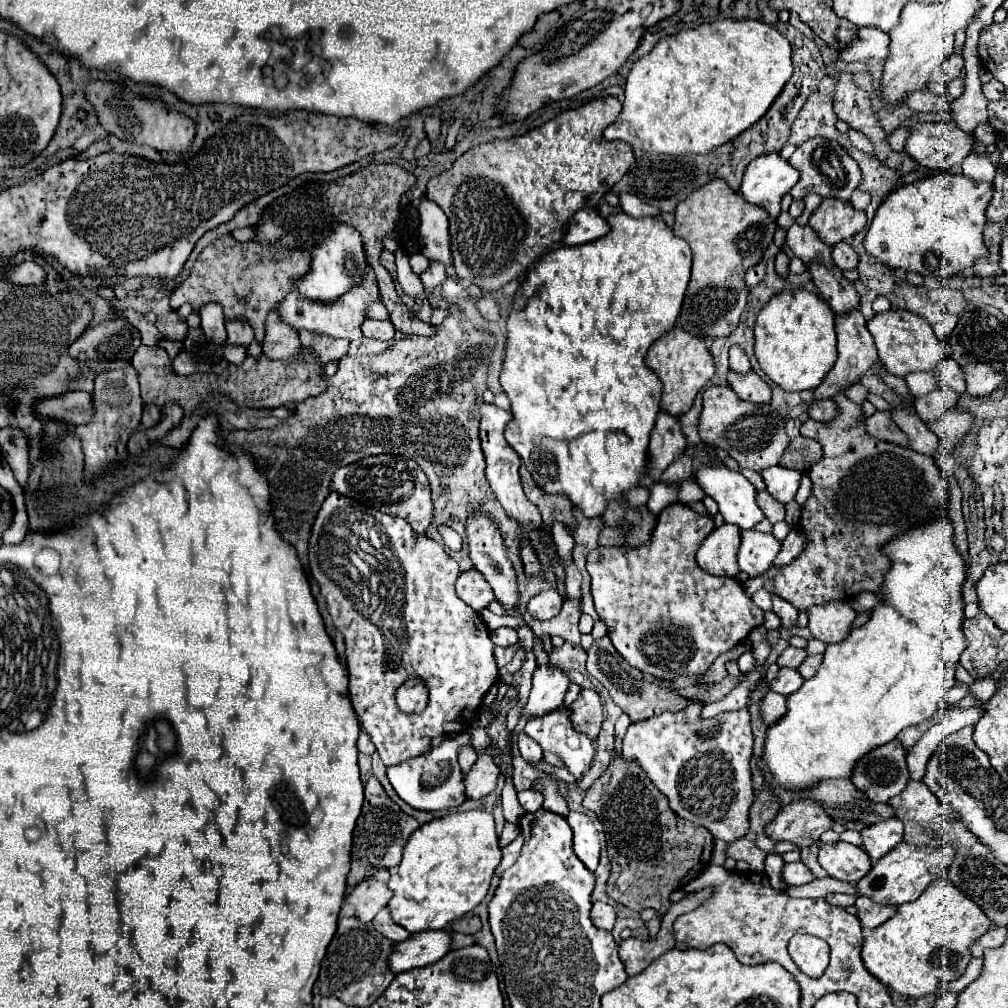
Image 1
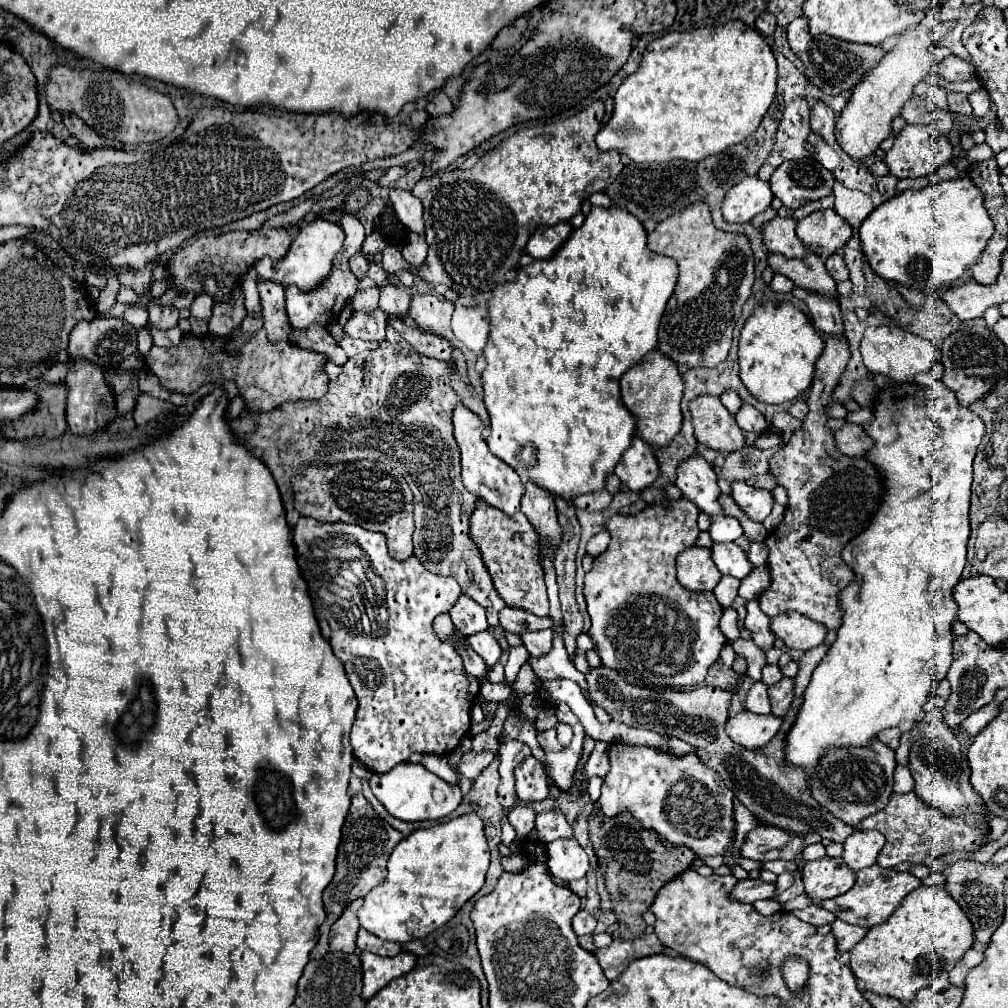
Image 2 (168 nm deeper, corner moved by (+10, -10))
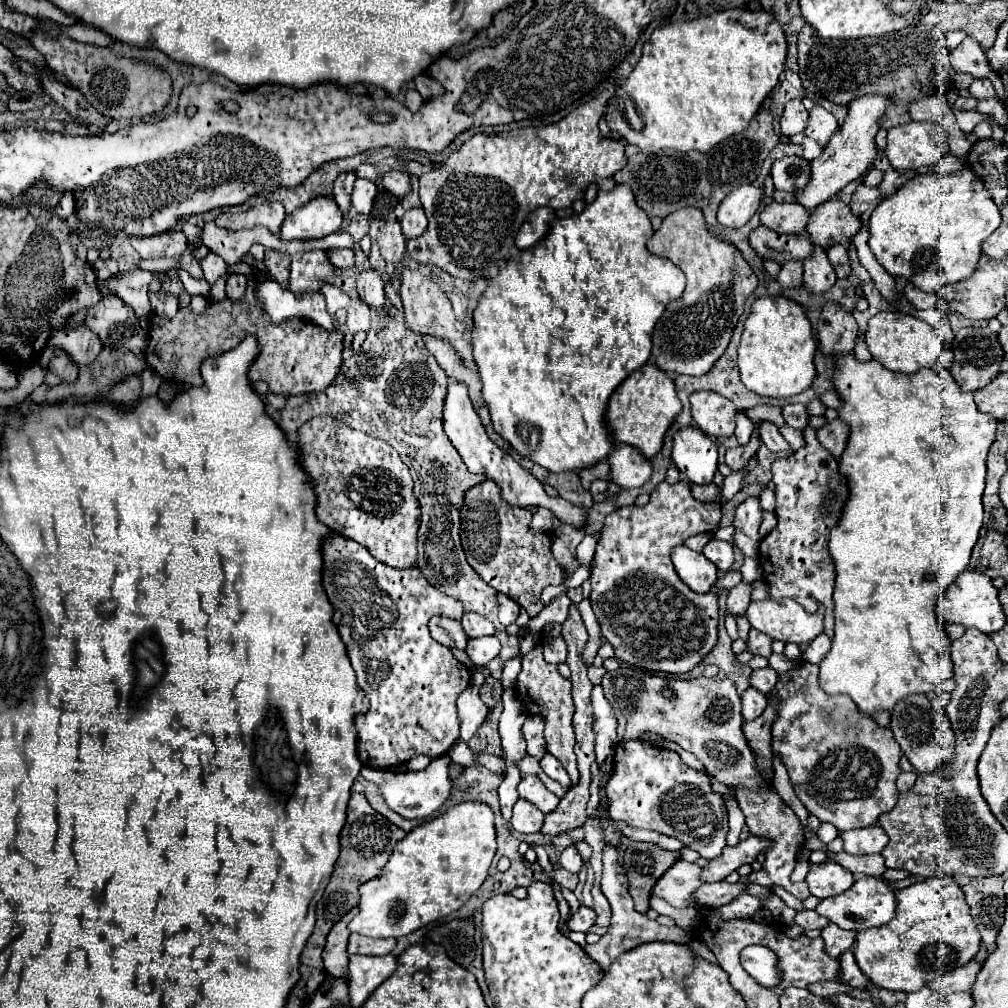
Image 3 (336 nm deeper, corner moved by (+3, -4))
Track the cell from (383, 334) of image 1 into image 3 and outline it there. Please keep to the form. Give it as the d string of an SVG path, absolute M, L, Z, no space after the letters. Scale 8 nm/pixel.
M368 268L364 272L360 272L356 276L356 284L358 284L358 294L360 300L364 304L368 304L370 308L376 310L384 310L384 302L386 302L386 294L384 294L384 280L378 274L378 270Z

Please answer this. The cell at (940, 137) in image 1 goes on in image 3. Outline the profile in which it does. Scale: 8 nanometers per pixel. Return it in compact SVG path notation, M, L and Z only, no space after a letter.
M908 122L888 130L886 158L896 170L934 166L948 152L948 134L930 122Z

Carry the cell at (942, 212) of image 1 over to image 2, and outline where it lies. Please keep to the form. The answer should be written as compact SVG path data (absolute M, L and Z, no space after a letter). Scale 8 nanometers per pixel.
M969 178L941 180L921 190L905 190L877 206L859 228L863 254L867 256L871 270L883 280L895 280L919 292L933 292L939 286L947 286L961 278L963 272L979 260L991 234L993 222L983 206L983 194Z

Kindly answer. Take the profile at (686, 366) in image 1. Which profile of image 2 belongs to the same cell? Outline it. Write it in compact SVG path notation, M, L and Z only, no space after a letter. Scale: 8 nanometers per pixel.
M649 352L639 364L635 364L623 378L621 378L621 396L625 406L631 414L637 416L637 436L653 446L665 446L671 442L673 436L679 434L683 424L681 414L681 398L685 392L685 380L667 356L661 352Z

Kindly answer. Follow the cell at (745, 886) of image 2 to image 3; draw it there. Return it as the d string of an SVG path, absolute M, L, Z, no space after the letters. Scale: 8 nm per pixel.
M716 882L716 884L704 884L700 890L696 890L696 908L718 908L728 904L732 898L744 894L744 884L728 884L728 882Z

